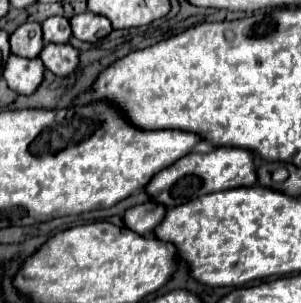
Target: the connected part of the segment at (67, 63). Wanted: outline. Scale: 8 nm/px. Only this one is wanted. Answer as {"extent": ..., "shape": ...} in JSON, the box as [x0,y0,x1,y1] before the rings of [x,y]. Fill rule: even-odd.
{"extent":[38,43,78,77],"shape":[[[70,43],[44,45],[38,57],[42,59],[44,67],[50,69],[58,77],[66,77],[78,67],[78,49],[74,49]]]}

